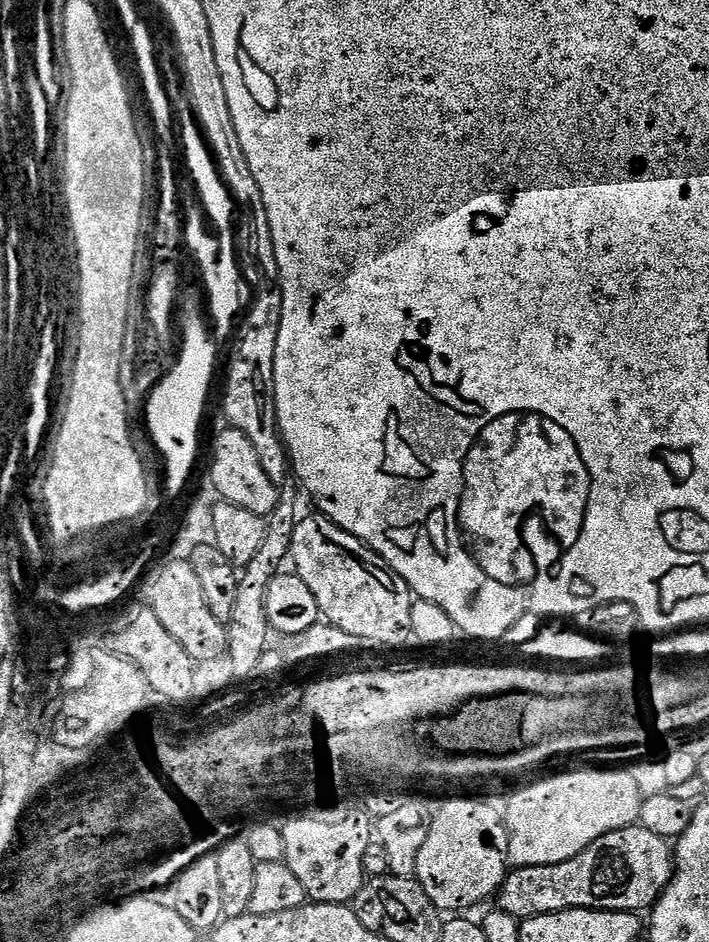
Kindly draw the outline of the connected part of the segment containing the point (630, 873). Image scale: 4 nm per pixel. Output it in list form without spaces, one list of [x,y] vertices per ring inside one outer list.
[[[643,826],[602,834],[582,854],[550,866],[513,867],[498,891],[498,907],[517,920],[551,912],[595,908],[601,912],[634,912],[651,909],[672,881],[674,848],[665,837]]]

